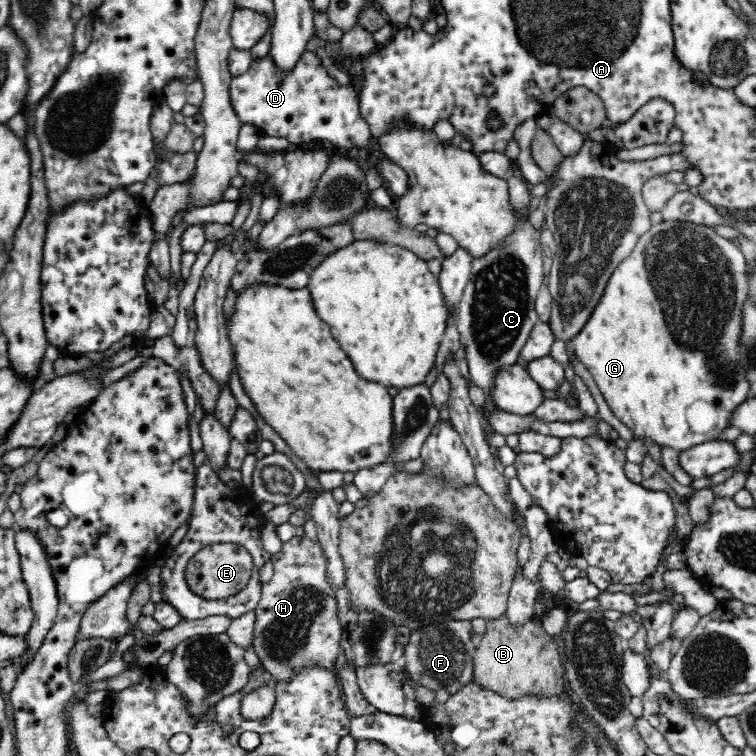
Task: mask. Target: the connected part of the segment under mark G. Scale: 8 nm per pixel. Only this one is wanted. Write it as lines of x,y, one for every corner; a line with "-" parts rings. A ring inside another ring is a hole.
669,220
660,222
658,224
653,224
652,228
640,236
636,246
631,250
631,253
618,263
618,266
614,269
613,275
610,276
608,282
606,283
604,294
600,298
600,302
594,306
594,312
590,315
590,318
583,324
581,331
576,334
572,340
573,350
576,356
579,358
580,362
584,363
584,366
588,369
589,373
592,374
602,396
604,396
608,406
613,412
614,416
618,420
622,421
630,430
632,430
634,439
642,440
654,440
656,444
659,445
659,448
672,447
672,449
677,450
679,454
692,446
698,446
698,444
706,444
706,442
716,442
718,441
718,436
723,432
724,429
729,426
729,418
734,409
741,403
748,399
748,396
751,394
750,383
747,382
745,377
745,372
742,365
738,364
740,360
740,346
739,346
739,332
741,331
742,324
742,304
748,299
748,276
746,262
743,251
740,249
737,241
735,240
726,240
722,236
718,236
714,230
710,227
703,226
702,224
695,224
694,222
680,222
679,220

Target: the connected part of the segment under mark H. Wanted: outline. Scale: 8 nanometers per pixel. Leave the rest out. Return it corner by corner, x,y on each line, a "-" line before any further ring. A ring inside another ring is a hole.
305,534
296,535
292,540
283,542
282,550
271,555
271,562
273,576
270,581
263,583
261,598
255,608
253,647
263,668
273,675
272,684
292,680
294,672
308,666
320,666
336,672
342,625
338,617
338,603
334,597
336,591
326,577
326,555
322,545
318,541
310,540

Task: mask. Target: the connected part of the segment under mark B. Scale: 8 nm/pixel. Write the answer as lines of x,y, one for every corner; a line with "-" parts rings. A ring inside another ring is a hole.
506,614
486,621
486,632
478,639
474,652
473,680
487,690
504,695
507,700
518,700
526,695
551,697
563,692
566,685
562,657
564,648
558,637
549,635
541,619
532,618
521,625
512,625

